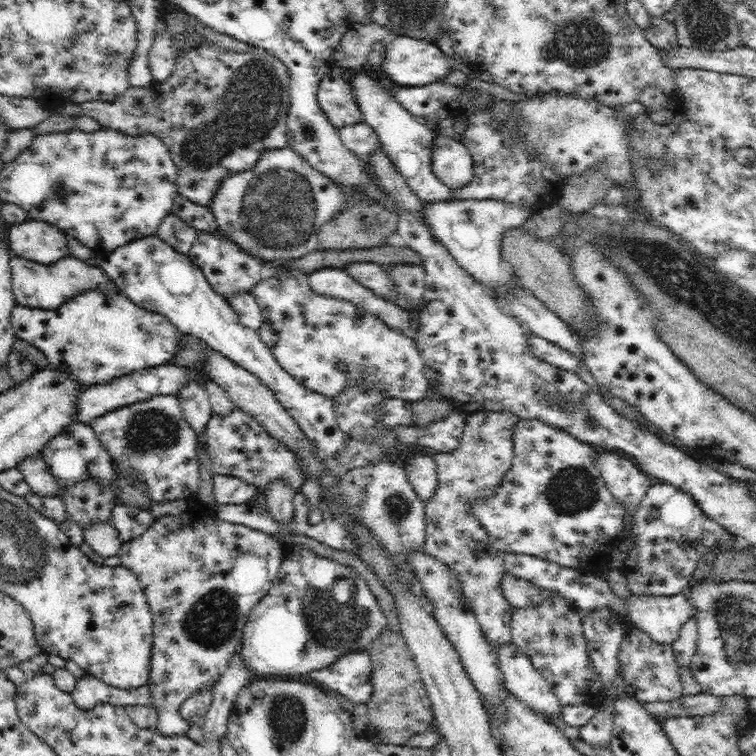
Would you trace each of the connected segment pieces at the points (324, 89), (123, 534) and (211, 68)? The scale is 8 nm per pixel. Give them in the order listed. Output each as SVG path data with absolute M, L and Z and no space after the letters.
M332 67L332 72L320 80L316 98L320 109L337 129L361 123L363 115L354 97L354 87L343 77L346 69Z
M115 505L112 509L111 524L118 530L122 542L130 541L149 530L154 525L154 516L148 509L134 505Z
M212 43L178 54L172 74L164 82L154 80L144 87L129 85L128 90L112 102L88 101L79 105L82 115L96 119L102 128L132 136L150 133L158 137L169 148L177 166L178 194L208 207L226 176L252 170L268 150L288 147L290 87L288 67L268 50L252 46L248 52L234 52Z

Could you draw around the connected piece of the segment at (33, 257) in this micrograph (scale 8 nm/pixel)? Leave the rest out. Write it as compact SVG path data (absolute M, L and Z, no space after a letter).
M30 218L10 225L8 238L12 254L42 265L70 256L66 232L44 220Z

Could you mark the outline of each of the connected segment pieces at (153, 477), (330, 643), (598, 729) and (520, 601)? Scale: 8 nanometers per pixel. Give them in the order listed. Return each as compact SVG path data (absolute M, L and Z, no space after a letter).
M156 395L140 402L130 403L111 410L89 422L96 438L108 451L116 470L123 476L134 476L143 482L153 503L170 502L196 496L200 488L200 462L196 455L199 444L198 434L184 420L177 396Z
M291 545L285 552L278 579L273 581L268 595L249 612L241 637L241 648L238 653L248 671L252 673L253 680L272 674L292 676L328 668L344 654L356 650L368 652L370 644L387 627L386 616L382 613L376 596L355 569L318 556L304 545Z
M613 703L600 704L594 718L584 726L579 727L579 736L590 748L596 748L596 746L604 748L604 746L610 744L613 733L614 713Z
M506 573L501 582L502 595L513 608L526 608L526 606L538 606L542 600L550 598L552 592L544 590L532 584L525 578L518 578L513 574Z

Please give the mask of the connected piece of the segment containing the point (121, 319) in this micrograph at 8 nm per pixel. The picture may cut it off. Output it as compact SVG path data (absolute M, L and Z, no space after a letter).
M99 288L84 290L52 310L17 304L12 309L11 323L17 338L29 342L45 354L48 367L69 370L71 377L84 386L108 382L137 370L166 365L176 354L181 335L177 326L166 316L138 306L118 288L106 292Z

